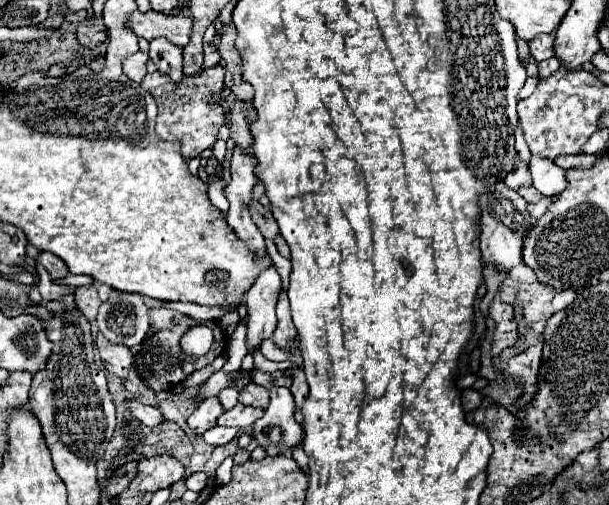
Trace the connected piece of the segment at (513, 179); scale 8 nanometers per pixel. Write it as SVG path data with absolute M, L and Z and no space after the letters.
M518 155L514 157L514 169L506 175L504 183L506 183L510 189L514 189L514 191L516 191L520 185L524 185L524 183L532 183L532 179L530 179L530 167L528 167L528 163L524 163Z

